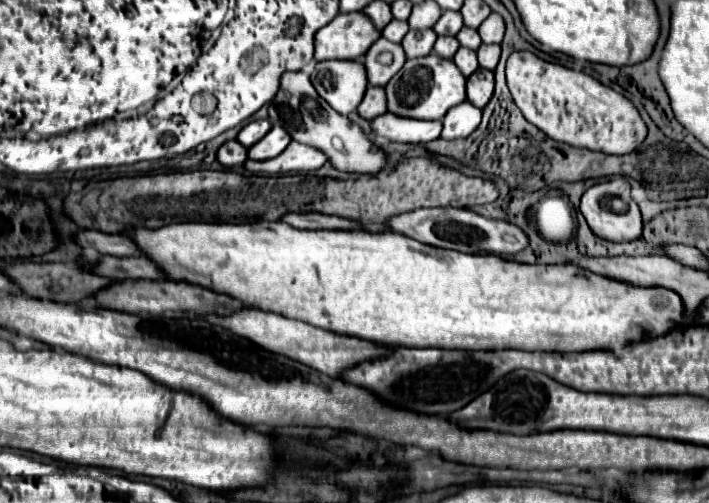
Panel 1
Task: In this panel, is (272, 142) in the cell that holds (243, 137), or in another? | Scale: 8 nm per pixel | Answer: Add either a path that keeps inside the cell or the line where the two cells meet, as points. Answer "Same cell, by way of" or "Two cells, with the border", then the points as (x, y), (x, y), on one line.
Two cells, with the border (247, 149), (254, 146), (256, 142), (259, 142), (264, 136), (266, 136), (266, 134), (268, 134), (268, 132), (272, 129), (273, 125)

